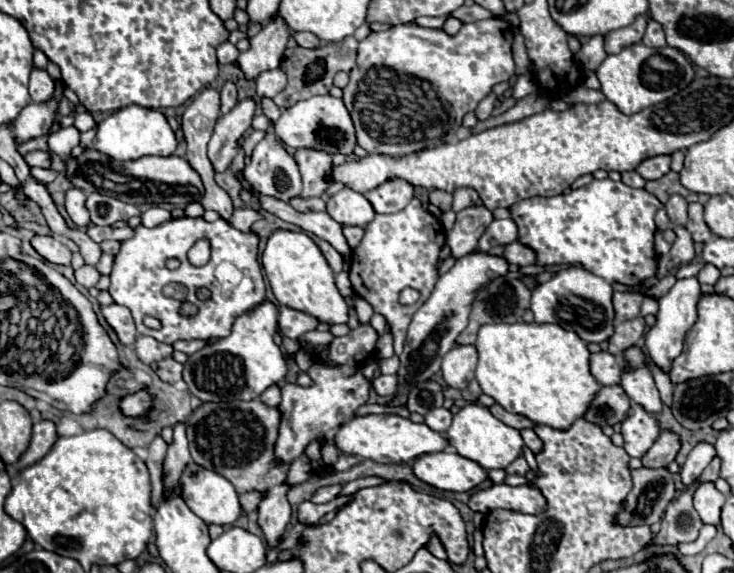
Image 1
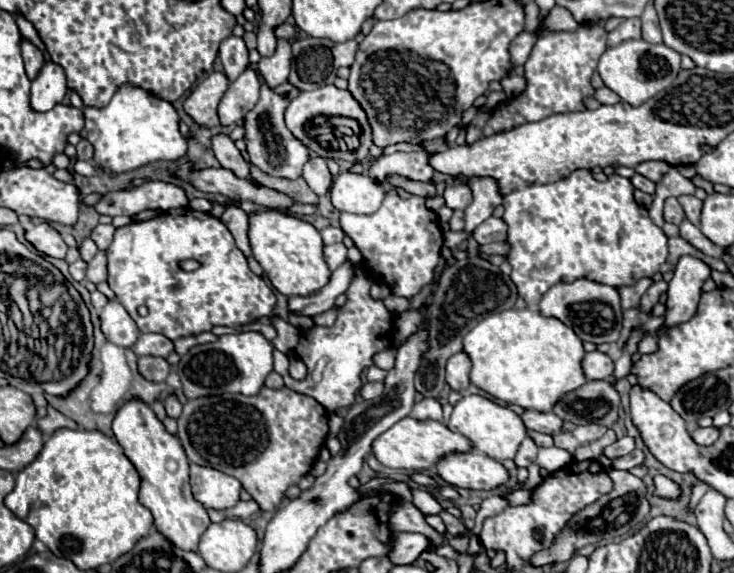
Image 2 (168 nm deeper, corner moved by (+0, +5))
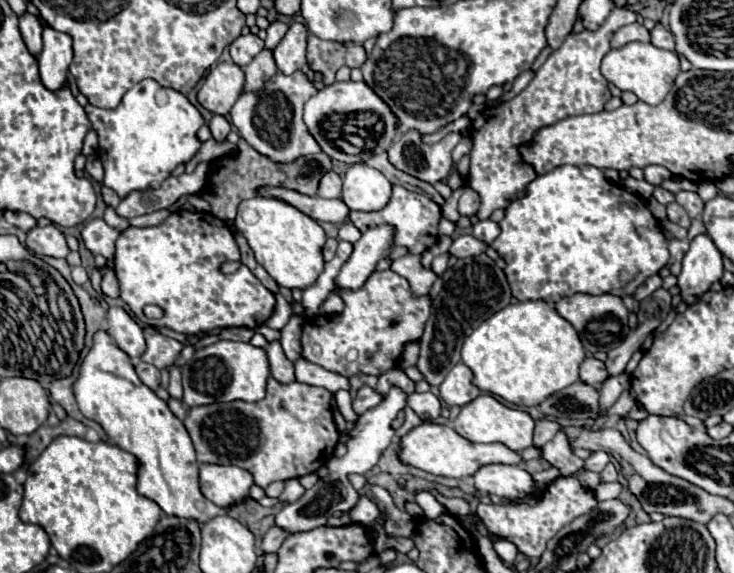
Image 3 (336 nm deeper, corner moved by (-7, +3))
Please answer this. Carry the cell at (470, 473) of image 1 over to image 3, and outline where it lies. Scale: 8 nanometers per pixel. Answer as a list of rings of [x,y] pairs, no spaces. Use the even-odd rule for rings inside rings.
[[[486,464],[472,474],[472,482],[480,494],[506,498],[522,498],[534,488],[534,480],[524,468],[508,464]]]

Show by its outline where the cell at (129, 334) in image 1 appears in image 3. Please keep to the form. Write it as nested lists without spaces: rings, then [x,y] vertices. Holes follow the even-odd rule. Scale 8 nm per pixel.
[[[110,306],[108,308],[108,334],[116,342],[120,350],[124,350],[128,356],[142,356],[144,354],[144,330],[132,320],[132,316],[120,308]]]

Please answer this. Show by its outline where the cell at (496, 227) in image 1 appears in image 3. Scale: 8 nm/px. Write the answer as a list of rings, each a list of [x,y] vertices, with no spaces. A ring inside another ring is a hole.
[[[476,220],[472,226],[472,236],[486,244],[492,244],[492,240],[496,240],[498,234],[500,234],[500,226],[494,220],[482,220],[482,222]]]

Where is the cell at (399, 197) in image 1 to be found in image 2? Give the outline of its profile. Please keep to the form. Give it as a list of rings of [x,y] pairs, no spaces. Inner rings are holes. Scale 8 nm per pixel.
[[[421,150],[421,152],[395,152],[381,156],[375,166],[371,166],[369,176],[375,180],[385,180],[391,174],[405,176],[409,180],[421,180],[429,182],[435,174],[433,166],[429,164],[433,152]]]

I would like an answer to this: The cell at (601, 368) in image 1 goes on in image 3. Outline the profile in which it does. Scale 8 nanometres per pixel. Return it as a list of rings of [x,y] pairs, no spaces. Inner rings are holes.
[[[590,356],[580,364],[580,380],[582,382],[596,386],[596,384],[602,384],[606,378],[608,378],[608,370],[604,368],[602,360],[596,360],[594,356]]]

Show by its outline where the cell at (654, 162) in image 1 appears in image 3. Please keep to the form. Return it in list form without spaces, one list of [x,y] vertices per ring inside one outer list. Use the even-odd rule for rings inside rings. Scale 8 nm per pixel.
[[[646,166],[644,168],[644,178],[646,178],[646,182],[656,186],[656,184],[662,184],[662,180],[672,178],[672,174],[664,166]]]

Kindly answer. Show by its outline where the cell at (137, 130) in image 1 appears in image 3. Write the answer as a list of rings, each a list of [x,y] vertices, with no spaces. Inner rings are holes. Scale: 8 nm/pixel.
[[[142,80],[142,82],[134,84],[124,94],[122,102],[112,110],[104,110],[104,108],[96,108],[96,106],[88,104],[86,114],[88,114],[92,128],[98,134],[98,142],[100,142],[98,156],[104,166],[102,184],[112,188],[120,198],[124,198],[132,190],[148,190],[148,188],[160,186],[178,164],[186,164],[200,150],[200,140],[196,138],[198,128],[204,124],[200,112],[188,102],[188,98],[184,94],[180,94],[172,88],[160,86],[156,80]]]

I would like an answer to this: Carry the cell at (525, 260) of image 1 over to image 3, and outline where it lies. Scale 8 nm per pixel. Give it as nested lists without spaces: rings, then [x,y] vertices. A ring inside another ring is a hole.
[[[460,236],[452,242],[450,246],[450,254],[456,258],[466,258],[466,256],[478,256],[482,252],[486,252],[488,244],[484,244],[482,240],[476,240],[474,236]]]

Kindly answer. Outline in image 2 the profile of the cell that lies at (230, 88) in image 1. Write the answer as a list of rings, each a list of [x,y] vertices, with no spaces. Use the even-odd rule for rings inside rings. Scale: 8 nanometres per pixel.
[[[229,36],[219,46],[219,58],[223,62],[225,74],[229,80],[235,80],[249,64],[249,52],[243,38]]]

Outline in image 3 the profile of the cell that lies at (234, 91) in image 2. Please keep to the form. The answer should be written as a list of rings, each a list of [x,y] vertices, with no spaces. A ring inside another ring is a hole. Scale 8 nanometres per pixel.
[[[262,50],[248,66],[242,68],[244,70],[244,92],[256,92],[264,86],[266,80],[270,80],[278,70],[272,58],[270,50]]]

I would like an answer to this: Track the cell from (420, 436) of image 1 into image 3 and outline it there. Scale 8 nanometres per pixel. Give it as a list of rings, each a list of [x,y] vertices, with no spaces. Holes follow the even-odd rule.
[[[422,422],[420,426],[414,426],[406,436],[400,438],[400,450],[398,458],[406,466],[420,468],[424,472],[430,472],[434,476],[450,476],[450,478],[464,478],[474,474],[484,464],[522,464],[522,458],[508,450],[504,444],[474,444],[466,438],[462,438],[452,426],[436,424],[436,422]]]

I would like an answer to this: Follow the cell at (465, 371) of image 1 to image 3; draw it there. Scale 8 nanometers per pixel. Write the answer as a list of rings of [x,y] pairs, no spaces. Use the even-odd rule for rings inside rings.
[[[460,362],[450,370],[446,380],[442,382],[440,394],[448,406],[464,406],[472,402],[480,394],[480,390],[472,384],[472,370],[464,362]]]

